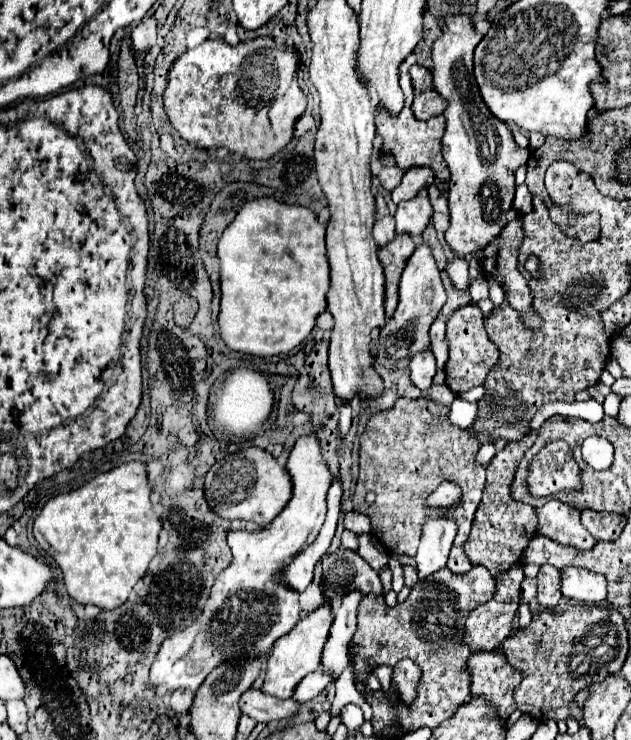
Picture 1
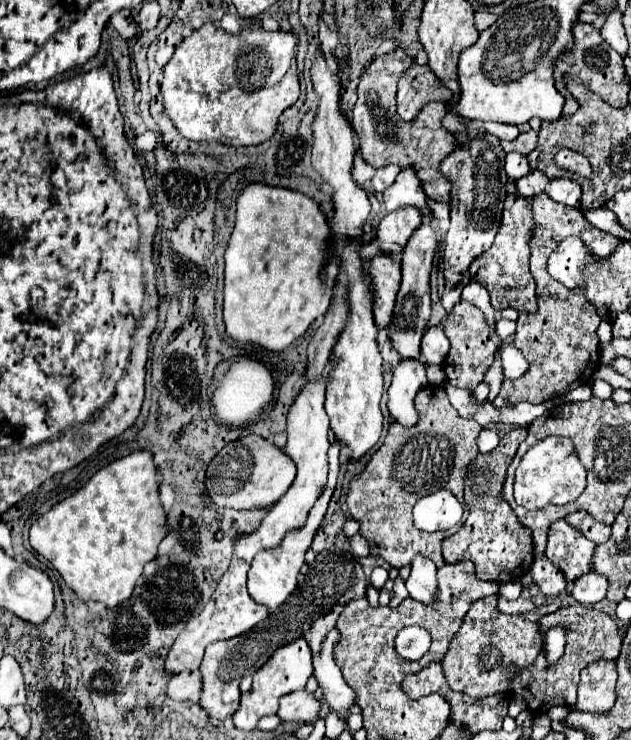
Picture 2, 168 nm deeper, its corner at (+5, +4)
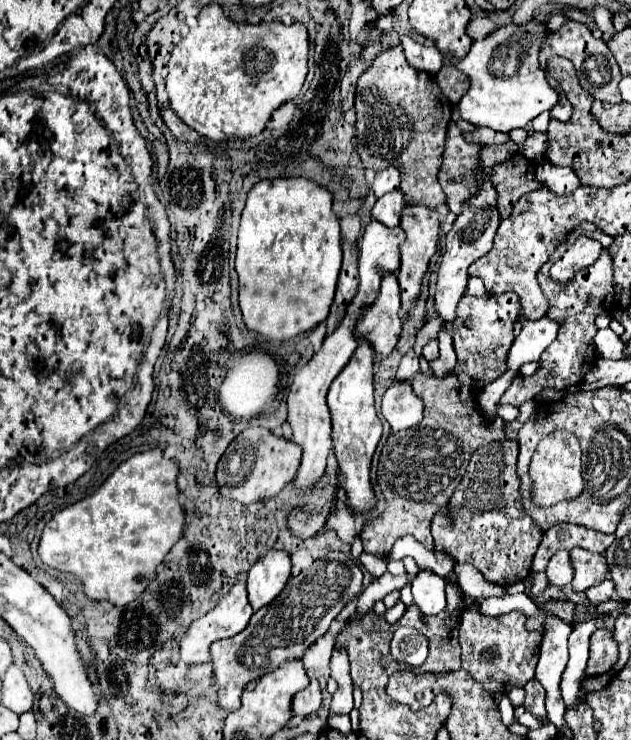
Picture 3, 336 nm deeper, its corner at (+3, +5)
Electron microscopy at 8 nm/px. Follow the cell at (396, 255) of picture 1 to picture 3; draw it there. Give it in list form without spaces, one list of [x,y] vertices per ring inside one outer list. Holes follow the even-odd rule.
[[[389,271],[381,273],[381,289],[375,303],[369,305],[359,315],[357,321],[357,337],[367,339],[375,353],[379,353],[383,359],[391,353],[391,349],[397,345],[397,339],[401,335],[401,301],[399,301],[399,281]]]

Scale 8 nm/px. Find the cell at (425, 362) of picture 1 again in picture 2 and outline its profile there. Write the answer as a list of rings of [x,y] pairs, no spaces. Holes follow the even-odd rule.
[[[401,360],[393,370],[393,380],[387,390],[387,410],[397,424],[415,426],[419,422],[413,398],[423,386],[427,386],[425,366],[419,360]]]

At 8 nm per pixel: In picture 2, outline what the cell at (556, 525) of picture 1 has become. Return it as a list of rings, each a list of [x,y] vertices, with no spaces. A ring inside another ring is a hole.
[[[565,520],[551,524],[545,556],[563,570],[567,582],[575,582],[579,576],[593,572],[593,552],[595,544],[585,540],[581,532]]]

